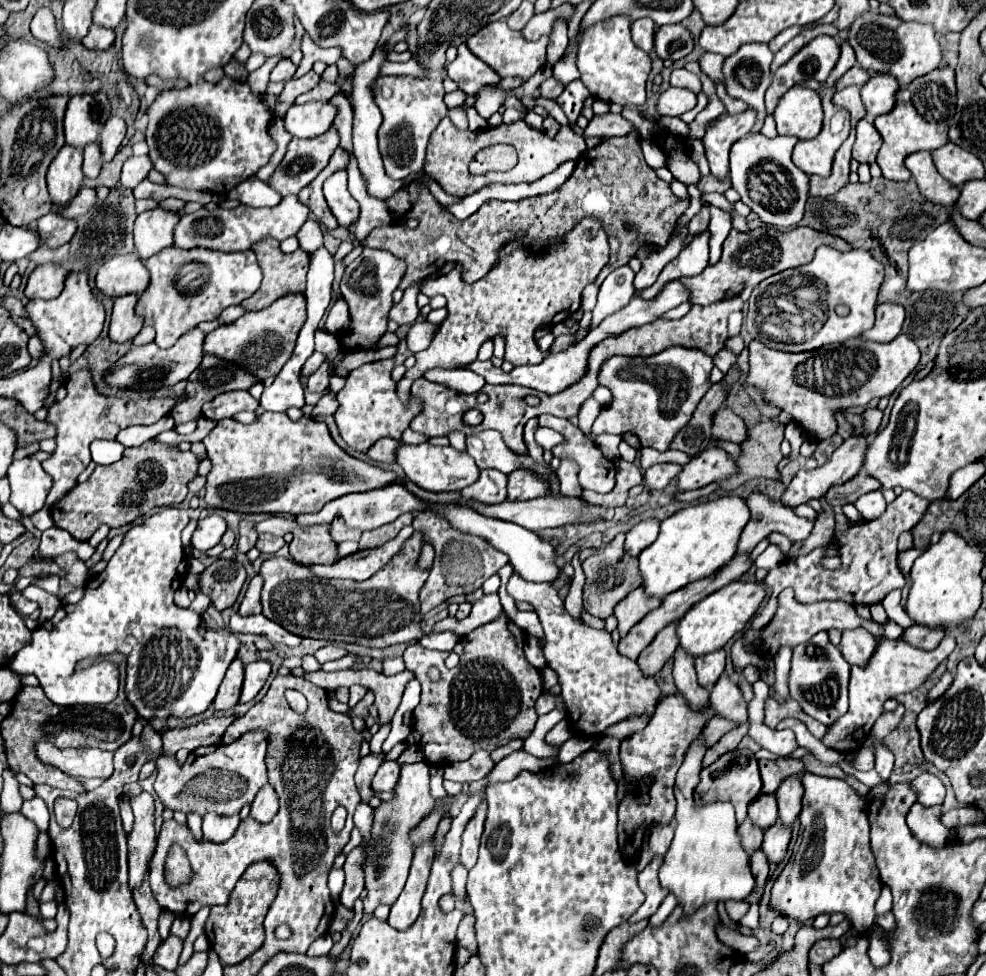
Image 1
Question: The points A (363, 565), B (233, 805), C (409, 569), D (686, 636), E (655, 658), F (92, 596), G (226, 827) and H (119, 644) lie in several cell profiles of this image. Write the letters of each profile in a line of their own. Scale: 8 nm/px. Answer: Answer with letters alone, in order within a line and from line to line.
A
B
C
D
E
F H
G

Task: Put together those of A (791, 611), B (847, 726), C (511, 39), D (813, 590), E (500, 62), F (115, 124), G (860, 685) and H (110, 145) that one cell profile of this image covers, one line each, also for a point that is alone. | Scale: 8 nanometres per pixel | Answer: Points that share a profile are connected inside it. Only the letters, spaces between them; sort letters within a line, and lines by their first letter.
A
B G
C E
D
F H

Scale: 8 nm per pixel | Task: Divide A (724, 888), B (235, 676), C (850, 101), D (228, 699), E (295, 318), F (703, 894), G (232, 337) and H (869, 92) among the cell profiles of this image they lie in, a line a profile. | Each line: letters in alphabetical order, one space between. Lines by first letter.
A F
B D
C
E G
H

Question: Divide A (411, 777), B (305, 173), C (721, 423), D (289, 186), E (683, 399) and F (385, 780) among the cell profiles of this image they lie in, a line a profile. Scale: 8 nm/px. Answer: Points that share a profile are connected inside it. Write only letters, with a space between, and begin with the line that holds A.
A
B D
C
E
F

